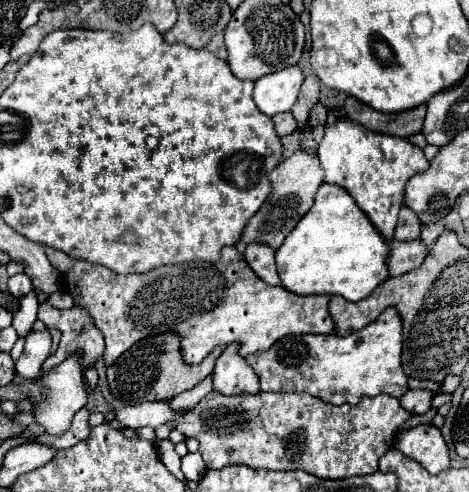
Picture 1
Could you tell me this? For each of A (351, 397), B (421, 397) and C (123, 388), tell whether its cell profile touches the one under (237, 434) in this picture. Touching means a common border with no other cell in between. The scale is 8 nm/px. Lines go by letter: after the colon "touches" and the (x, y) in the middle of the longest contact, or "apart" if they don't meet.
A: touches (328, 402)
B: touches (404, 407)
C: touches (147, 400)

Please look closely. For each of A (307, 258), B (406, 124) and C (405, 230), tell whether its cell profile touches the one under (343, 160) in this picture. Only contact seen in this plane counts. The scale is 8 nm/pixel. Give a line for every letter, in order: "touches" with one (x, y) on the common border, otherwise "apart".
A: touches (360, 208)
B: touches (373, 130)
C: touches (397, 220)

